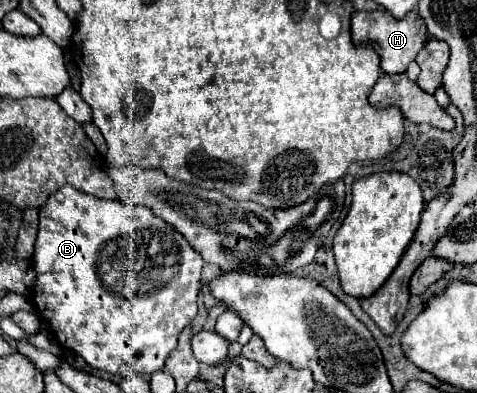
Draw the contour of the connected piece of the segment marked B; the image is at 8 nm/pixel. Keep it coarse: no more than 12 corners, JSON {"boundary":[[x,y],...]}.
{"boundary":[[59,188],[27,292],[113,376],[165,366],[203,258],[145,206]]}

